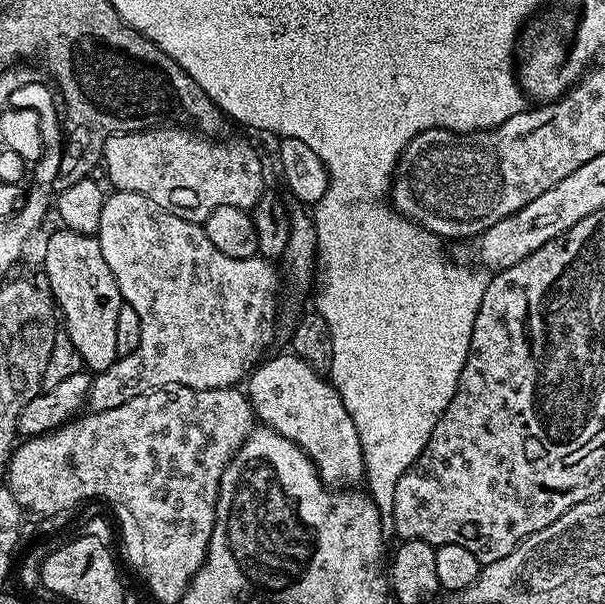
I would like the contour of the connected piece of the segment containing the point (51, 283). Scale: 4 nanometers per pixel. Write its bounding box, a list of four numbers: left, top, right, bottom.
[43,227,125,372]

